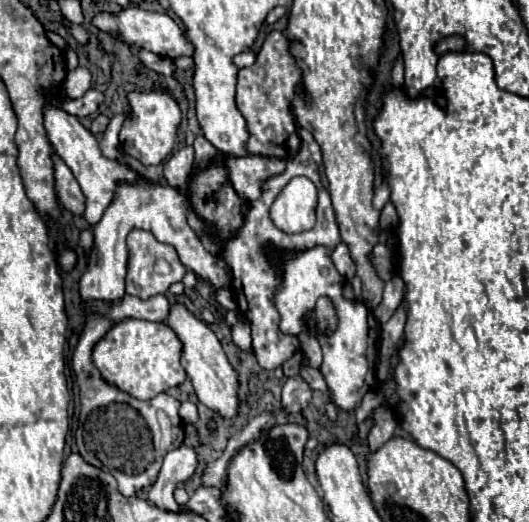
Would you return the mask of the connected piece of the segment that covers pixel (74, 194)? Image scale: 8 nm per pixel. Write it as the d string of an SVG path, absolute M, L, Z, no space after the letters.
M52 152L52 162L54 162L54 186L56 186L58 200L72 214L82 214L84 212L84 194L72 174L72 170L66 166L66 162L56 152Z

